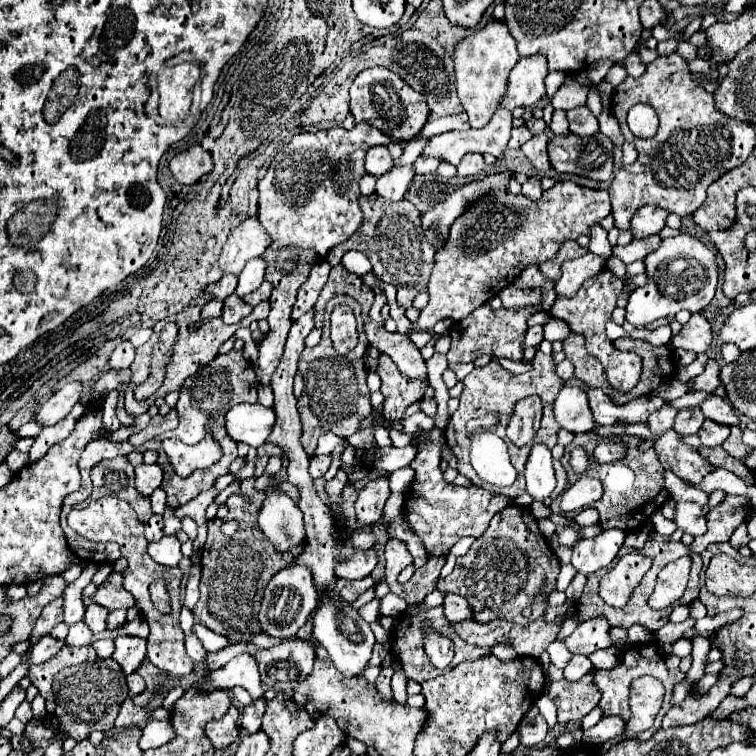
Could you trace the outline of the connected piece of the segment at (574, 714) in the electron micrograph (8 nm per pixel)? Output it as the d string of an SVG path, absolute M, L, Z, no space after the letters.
M593 671L581 681L569 682L566 679L549 684L549 697L557 705L557 721L567 725L583 719L599 701L597 687L593 685Z

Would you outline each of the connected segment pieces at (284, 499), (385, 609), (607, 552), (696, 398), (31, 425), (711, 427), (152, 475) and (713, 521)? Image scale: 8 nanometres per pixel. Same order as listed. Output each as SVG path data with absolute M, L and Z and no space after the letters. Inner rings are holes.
M286 468L269 473L269 481L269 487L263 491L265 499L259 509L257 525L277 553L289 553L303 545L303 513L299 505L281 491L281 483L287 481Z
M392 592L380 600L380 613L385 616L400 616L407 608L405 601Z
M609 529L593 539L577 541L577 545L573 547L571 565L583 575L605 569L617 557L623 541L625 541L625 531L621 529Z
M695 391L693 393L687 393L681 399L675 399L671 405L677 407L677 409L695 407L699 406L707 396L708 393L705 391Z
M29 421L29 423L21 425L21 427L15 431L15 437L17 437L17 439L21 439L21 437L35 437L35 435L37 435L41 429L43 429L43 427L41 427L39 423Z
M705 421L697 435L699 435L701 443L705 443L705 447L717 447L729 437L729 427L713 423L713 421Z
M139 465L135 467L135 487L141 495L149 497L163 481L163 469L161 465Z
M725 497L725 501L713 507L707 515L707 533L703 537L695 537L691 543L691 551L701 553L709 543L729 541L737 525L745 521L749 513L749 503L745 497Z

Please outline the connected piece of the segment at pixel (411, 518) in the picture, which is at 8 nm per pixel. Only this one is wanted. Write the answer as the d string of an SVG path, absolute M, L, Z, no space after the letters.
M425 441L419 445L411 467L415 469L415 479L411 493L405 501L405 513L411 529L423 541L429 557L445 557L457 539L461 537L481 537L487 529L489 519L507 505L515 505L515 499L481 489L481 487L455 487L443 481L441 471L441 450L443 445Z

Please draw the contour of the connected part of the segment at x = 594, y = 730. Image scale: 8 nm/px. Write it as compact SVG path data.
M601 717L597 725L583 731L583 741L587 745L601 745L603 741L621 735L623 729L625 729L625 721L621 721L621 717Z

